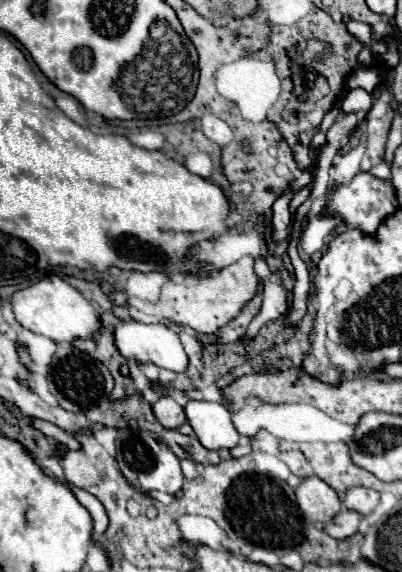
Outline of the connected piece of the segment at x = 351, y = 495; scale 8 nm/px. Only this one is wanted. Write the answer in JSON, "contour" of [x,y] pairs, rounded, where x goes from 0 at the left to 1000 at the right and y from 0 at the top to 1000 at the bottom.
{"contour":[[[881,850],[871,857],[861,857],[861,867],[856,867],[856,885],[866,892],[886,892],[905,902],[925,899],[930,888],[940,885],[945,878],[945,864],[925,853],[905,853],[905,850]]]}

